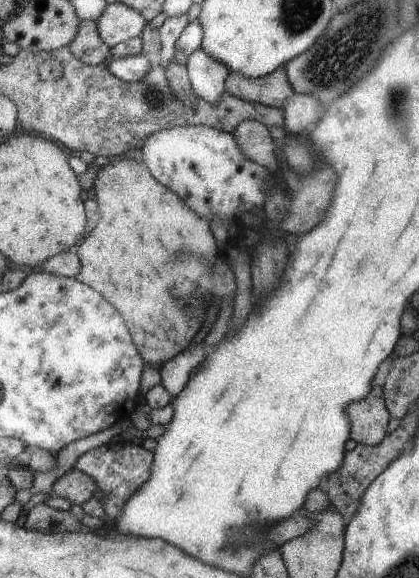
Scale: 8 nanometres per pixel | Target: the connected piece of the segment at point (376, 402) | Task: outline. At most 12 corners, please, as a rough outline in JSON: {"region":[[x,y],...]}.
{"region":[[381,384],[353,401],[349,437],[372,446],[385,437],[389,416]]}

